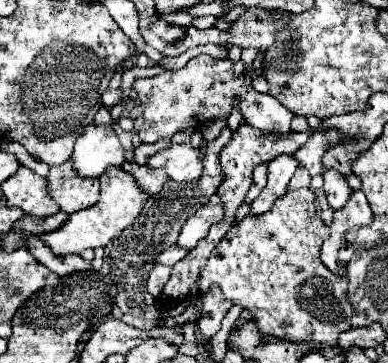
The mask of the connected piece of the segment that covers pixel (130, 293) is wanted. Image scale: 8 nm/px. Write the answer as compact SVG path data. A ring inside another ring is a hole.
M222 127L220 135L214 141L206 143L202 179L190 181L190 183L168 181L158 195L154 195L146 201L142 213L134 219L134 225L130 225L130 229L124 229L118 237L114 237L114 241L110 241L110 245L106 245L102 267L110 269L114 285L118 285L116 305L124 313L124 317L122 317L124 323L150 331L154 327L154 319L160 317L160 311L154 307L154 297L150 293L146 293L146 281L154 267L154 259L164 249L176 245L178 233L180 233L182 225L186 223L186 217L190 217L190 213L194 213L204 199L212 197L218 191L218 183L224 177L218 153L222 151L222 145L226 145L226 141L230 141L230 137L232 137L232 131L228 127Z

